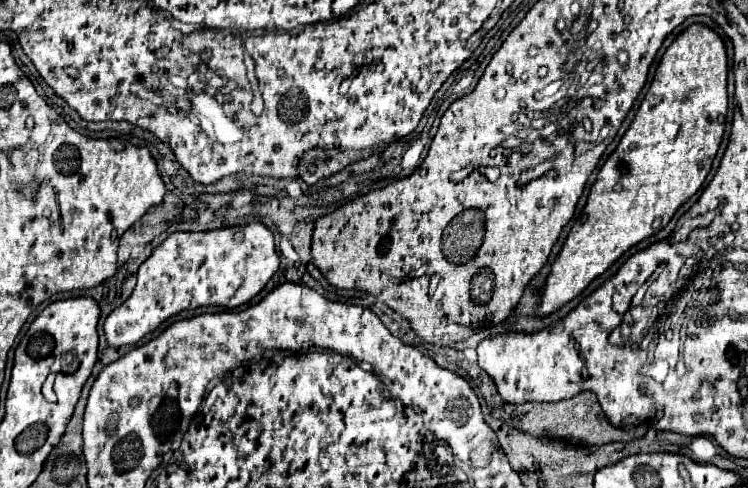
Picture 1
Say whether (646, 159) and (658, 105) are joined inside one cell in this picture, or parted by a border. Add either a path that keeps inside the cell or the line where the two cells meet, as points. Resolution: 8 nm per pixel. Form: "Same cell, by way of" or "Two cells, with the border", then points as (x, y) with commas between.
Same cell, by way of (661, 147)

